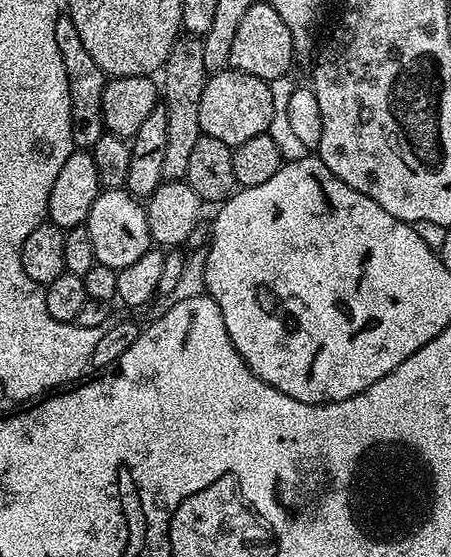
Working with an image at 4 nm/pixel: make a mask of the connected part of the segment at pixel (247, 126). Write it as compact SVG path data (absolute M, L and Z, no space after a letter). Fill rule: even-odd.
M229 67L207 76L204 95L200 95L198 106L203 134L212 139L220 139L220 143L231 147L245 143L252 139L252 135L267 132L274 114L270 82Z

